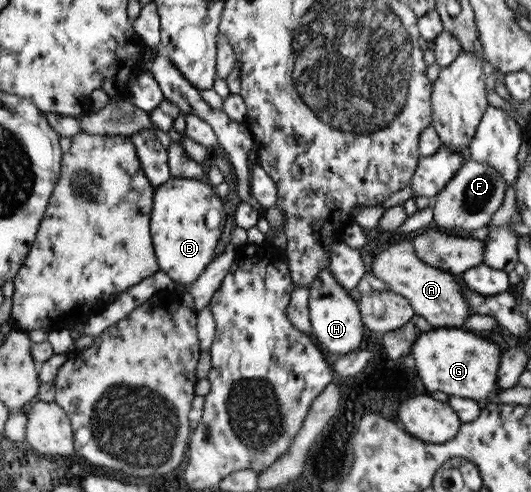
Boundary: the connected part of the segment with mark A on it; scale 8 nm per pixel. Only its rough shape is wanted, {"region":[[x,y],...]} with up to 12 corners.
{"region":[[409,241],[371,272],[433,328],[474,314],[456,275],[421,262]]}

